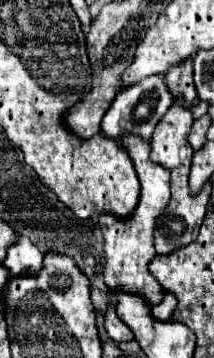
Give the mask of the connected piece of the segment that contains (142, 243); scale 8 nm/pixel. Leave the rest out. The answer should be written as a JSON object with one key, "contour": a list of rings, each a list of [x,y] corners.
{"contour":[[[128,135],[122,139],[122,147],[128,151],[134,169],[138,173],[142,193],[140,193],[140,203],[132,217],[128,221],[116,219],[114,215],[100,215],[98,225],[104,235],[104,281],[106,285],[114,291],[120,289],[122,293],[136,293],[148,301],[150,307],[158,305],[164,297],[164,291],[156,283],[156,279],[150,275],[148,265],[152,261],[154,253],[154,221],[156,217],[166,209],[170,201],[170,173],[162,165],[152,165],[150,161],[150,145],[142,141],[140,137]]]}

